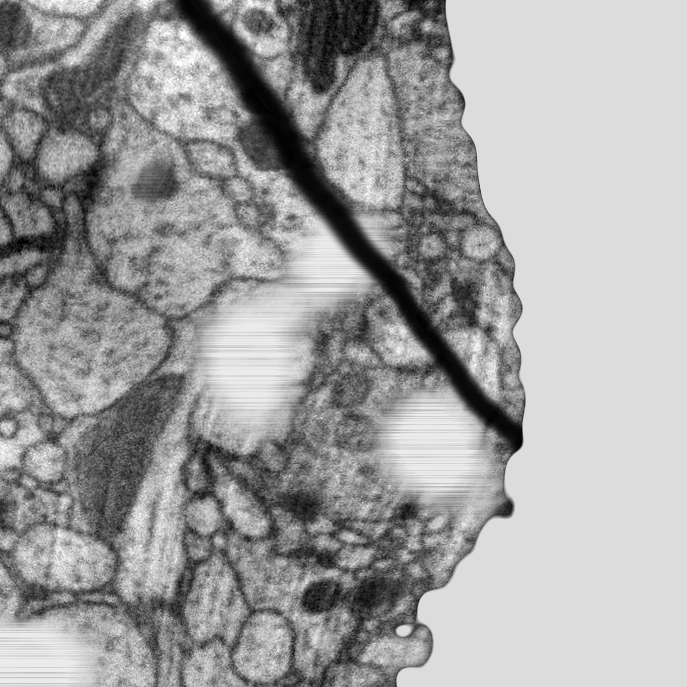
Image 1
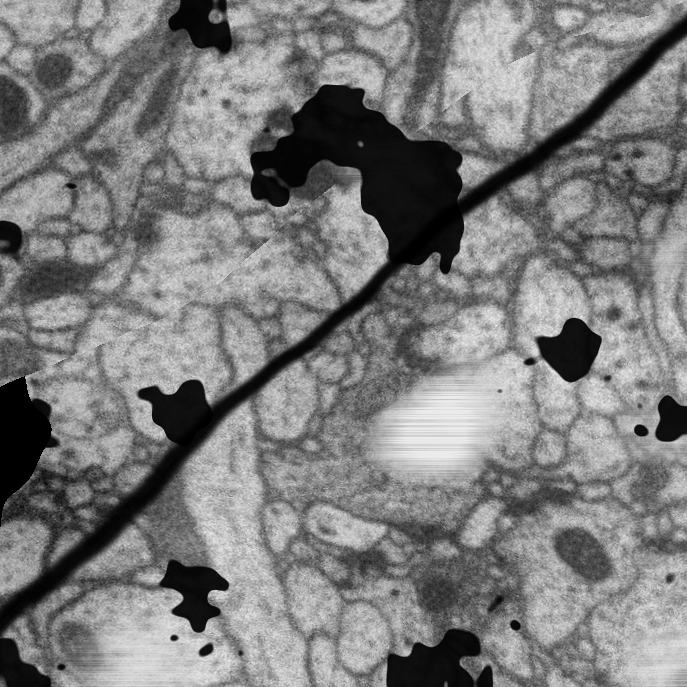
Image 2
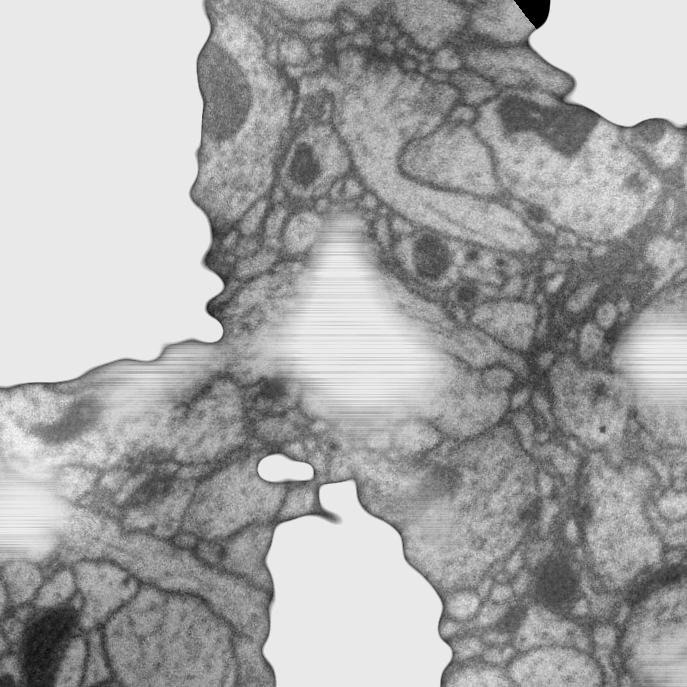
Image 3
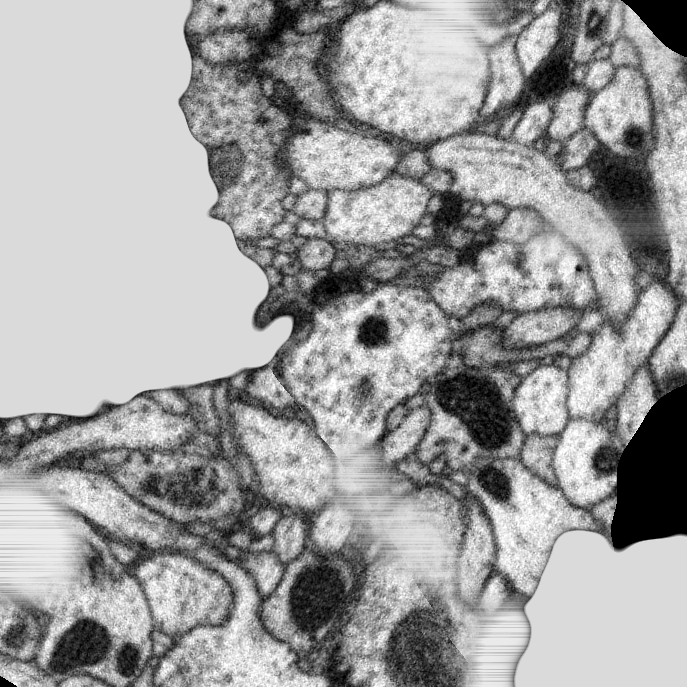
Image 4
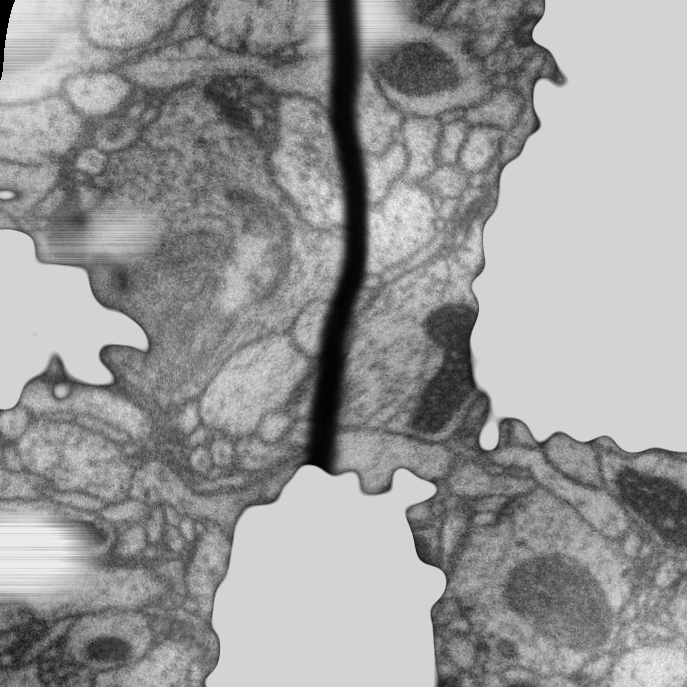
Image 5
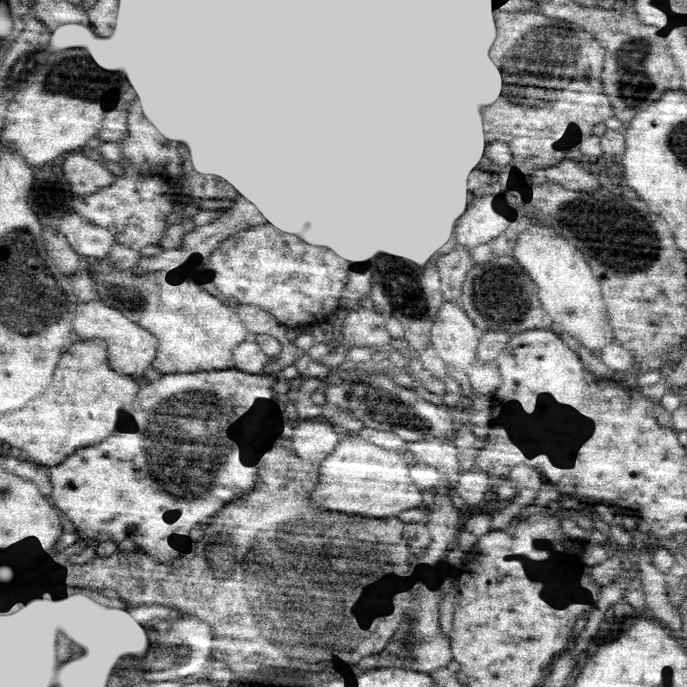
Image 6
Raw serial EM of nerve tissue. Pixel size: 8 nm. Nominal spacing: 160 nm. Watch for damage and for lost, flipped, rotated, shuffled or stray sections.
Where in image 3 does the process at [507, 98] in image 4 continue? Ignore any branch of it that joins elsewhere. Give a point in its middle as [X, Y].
[98, 671]

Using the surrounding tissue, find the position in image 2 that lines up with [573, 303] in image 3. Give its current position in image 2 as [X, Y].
[659, 490]

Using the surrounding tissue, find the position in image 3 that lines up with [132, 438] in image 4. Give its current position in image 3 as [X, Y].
[502, 303]

